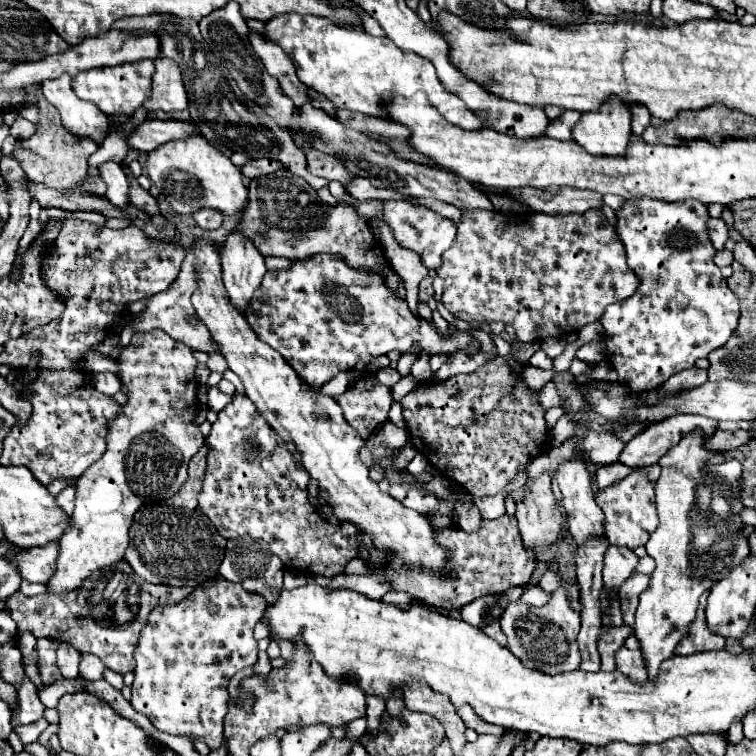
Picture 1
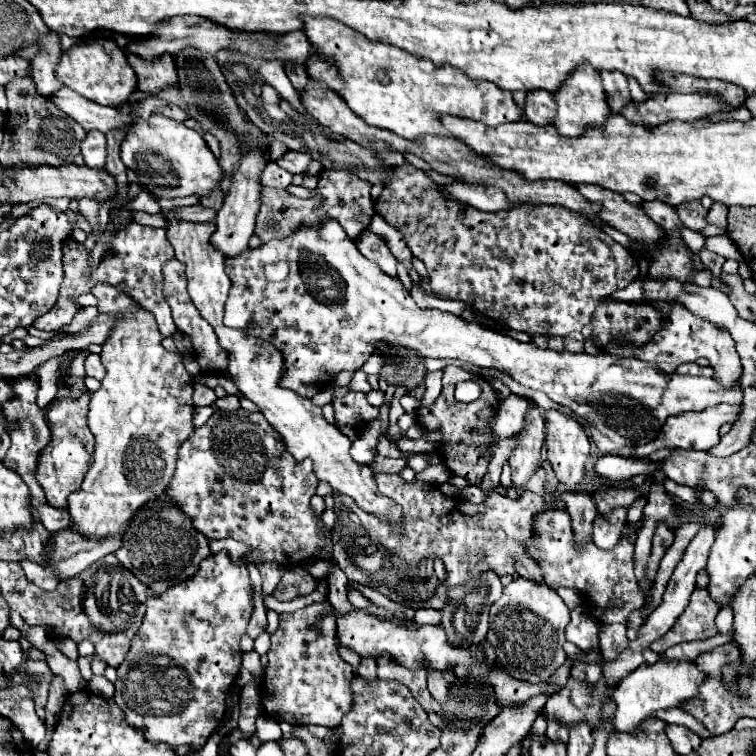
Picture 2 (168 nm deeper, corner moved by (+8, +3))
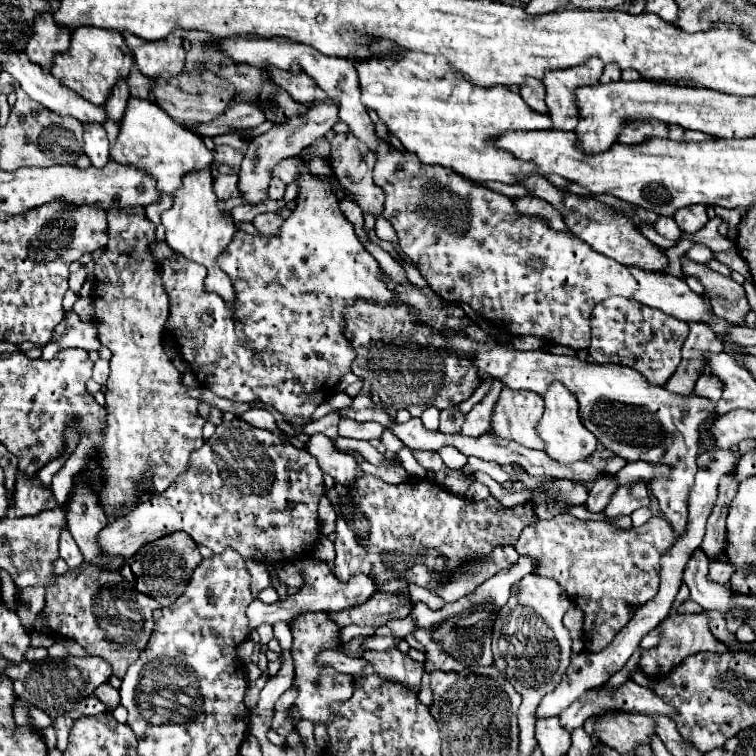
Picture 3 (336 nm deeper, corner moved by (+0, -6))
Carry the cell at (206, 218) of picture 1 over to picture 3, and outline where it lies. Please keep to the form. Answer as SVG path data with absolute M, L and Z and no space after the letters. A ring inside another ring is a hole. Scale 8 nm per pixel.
M219 174L215 177L215 193L219 199L231 199L239 197L238 185L239 177L237 174Z

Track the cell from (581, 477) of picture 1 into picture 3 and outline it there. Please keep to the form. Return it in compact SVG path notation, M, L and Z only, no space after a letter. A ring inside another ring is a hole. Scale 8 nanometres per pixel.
M551 383L549 389L543 395L545 399L545 411L541 421L537 423L537 433L545 443L545 451L563 463L573 463L573 461L585 461L591 457L591 453L597 447L595 435L581 423L579 419L579 405L577 397L563 385L563 383Z

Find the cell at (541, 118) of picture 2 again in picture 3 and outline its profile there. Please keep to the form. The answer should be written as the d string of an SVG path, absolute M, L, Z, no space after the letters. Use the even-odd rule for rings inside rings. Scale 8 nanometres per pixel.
M527 77L527 81L523 81L523 85L519 87L519 95L523 97L523 101L531 107L537 107L537 113L545 113L547 107L545 107L545 89L541 85L541 81L535 81L531 77Z

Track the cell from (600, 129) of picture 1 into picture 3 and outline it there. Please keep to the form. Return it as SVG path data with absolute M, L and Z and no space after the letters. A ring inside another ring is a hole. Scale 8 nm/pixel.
M595 55L587 59L583 65L575 65L563 71L551 71L543 75L545 103L555 129L561 129L561 131L575 129L577 125L575 89L583 85L597 85L603 73L603 67L605 67L603 61Z

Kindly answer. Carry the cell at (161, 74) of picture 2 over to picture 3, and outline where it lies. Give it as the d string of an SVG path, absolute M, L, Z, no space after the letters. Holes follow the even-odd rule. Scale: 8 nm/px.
M125 33L123 37L131 51L135 47L133 41L137 41L135 61L145 75L153 77L165 73L163 77L171 77L169 73L179 73L183 69L185 49L183 49L183 37L179 33L171 33L159 41L143 41L133 33Z

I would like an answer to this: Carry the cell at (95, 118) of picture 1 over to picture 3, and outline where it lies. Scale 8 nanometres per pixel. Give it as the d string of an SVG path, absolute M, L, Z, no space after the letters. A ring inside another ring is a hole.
M39 13L33 23L33 35L27 41L25 53L31 57L31 61L39 63L43 69L51 69L51 57L55 53L61 53L69 45L71 33L63 29L59 23L55 23L53 13Z

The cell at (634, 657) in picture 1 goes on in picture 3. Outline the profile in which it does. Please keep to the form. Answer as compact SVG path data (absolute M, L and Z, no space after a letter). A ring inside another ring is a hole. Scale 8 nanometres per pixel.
M559 515L523 529L515 549L539 561L537 573L563 585L569 599L585 613L585 651L605 649L629 623L635 609L655 597L659 589L659 559L675 543L677 535L663 517L651 517L645 525L629 531L601 521L581 521L573 515Z

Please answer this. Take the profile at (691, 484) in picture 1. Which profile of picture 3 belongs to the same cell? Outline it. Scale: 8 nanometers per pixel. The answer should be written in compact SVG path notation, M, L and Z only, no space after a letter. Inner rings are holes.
M711 561L711 567L709 567L709 577L721 585L729 585L729 579L731 579L731 573L735 569L731 565L727 565L725 561Z

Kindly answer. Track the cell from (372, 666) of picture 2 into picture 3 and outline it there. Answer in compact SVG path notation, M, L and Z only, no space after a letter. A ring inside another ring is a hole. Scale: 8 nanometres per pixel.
M335 649L335 651L321 651L317 661L321 665L329 665L333 667L335 671L341 671L341 673L355 673L355 671L361 671L361 673L373 673L371 665L367 665L367 661L363 661L361 657L349 657L345 655L343 651Z

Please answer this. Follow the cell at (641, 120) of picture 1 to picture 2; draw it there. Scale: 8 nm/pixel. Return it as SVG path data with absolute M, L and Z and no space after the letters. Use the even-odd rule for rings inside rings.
M601 72L603 88L609 96L609 108L615 114L621 114L621 110L631 104L631 94L629 94L629 82L625 76L619 76L619 72Z

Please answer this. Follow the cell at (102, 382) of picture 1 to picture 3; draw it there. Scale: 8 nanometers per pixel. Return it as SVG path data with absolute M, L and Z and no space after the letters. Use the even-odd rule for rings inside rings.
M97 359L95 361L95 367L93 367L93 379L103 385L107 381L107 377L109 377L109 361Z

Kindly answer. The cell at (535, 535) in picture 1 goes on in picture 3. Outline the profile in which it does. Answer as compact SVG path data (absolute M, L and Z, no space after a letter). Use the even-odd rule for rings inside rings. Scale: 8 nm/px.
M505 385L491 413L491 429L497 435L517 441L525 447L543 449L543 441L539 441L539 435L535 433L535 425L539 423L541 415L543 397L539 393L523 389L515 391Z

